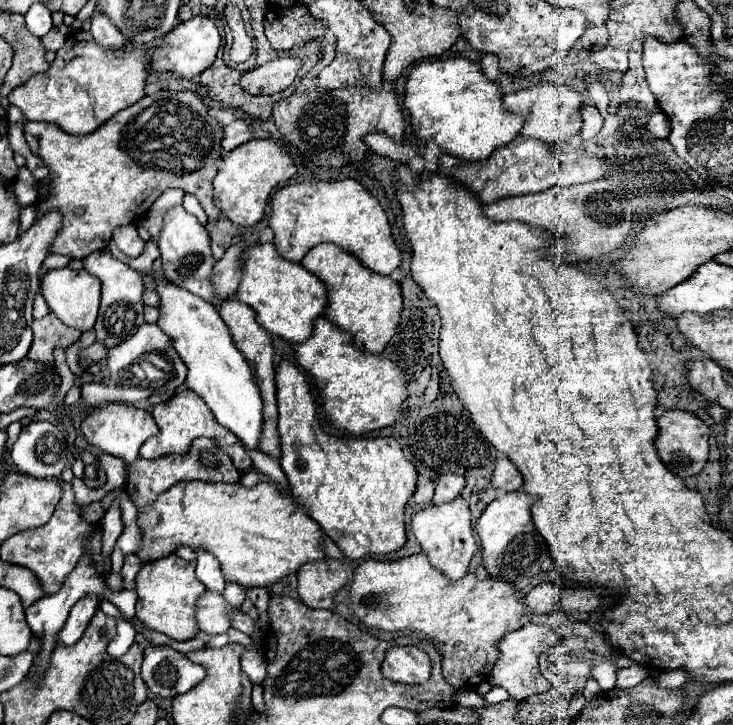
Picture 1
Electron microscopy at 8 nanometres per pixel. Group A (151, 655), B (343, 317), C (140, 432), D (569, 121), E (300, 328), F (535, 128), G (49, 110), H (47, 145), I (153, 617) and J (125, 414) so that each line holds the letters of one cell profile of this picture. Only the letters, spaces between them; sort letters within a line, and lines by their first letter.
A
B
C J
D F
E
G
H
I

